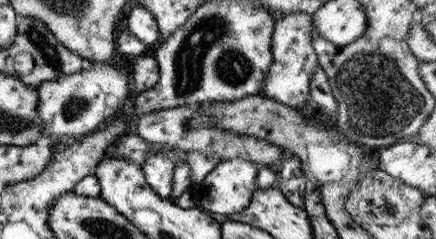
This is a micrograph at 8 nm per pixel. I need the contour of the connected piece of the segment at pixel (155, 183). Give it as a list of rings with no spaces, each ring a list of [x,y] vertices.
[[[150,152],[140,166],[146,184],[160,198],[170,199],[174,162],[164,152]]]

